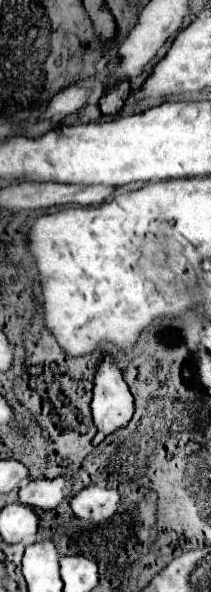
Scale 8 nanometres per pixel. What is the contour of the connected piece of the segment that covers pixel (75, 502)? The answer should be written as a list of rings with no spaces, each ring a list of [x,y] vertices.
[[[95,484],[79,490],[71,500],[69,506],[71,510],[81,518],[81,520],[91,520],[91,522],[103,522],[111,518],[117,508],[119,508],[119,494],[117,490],[111,488],[99,488]]]

